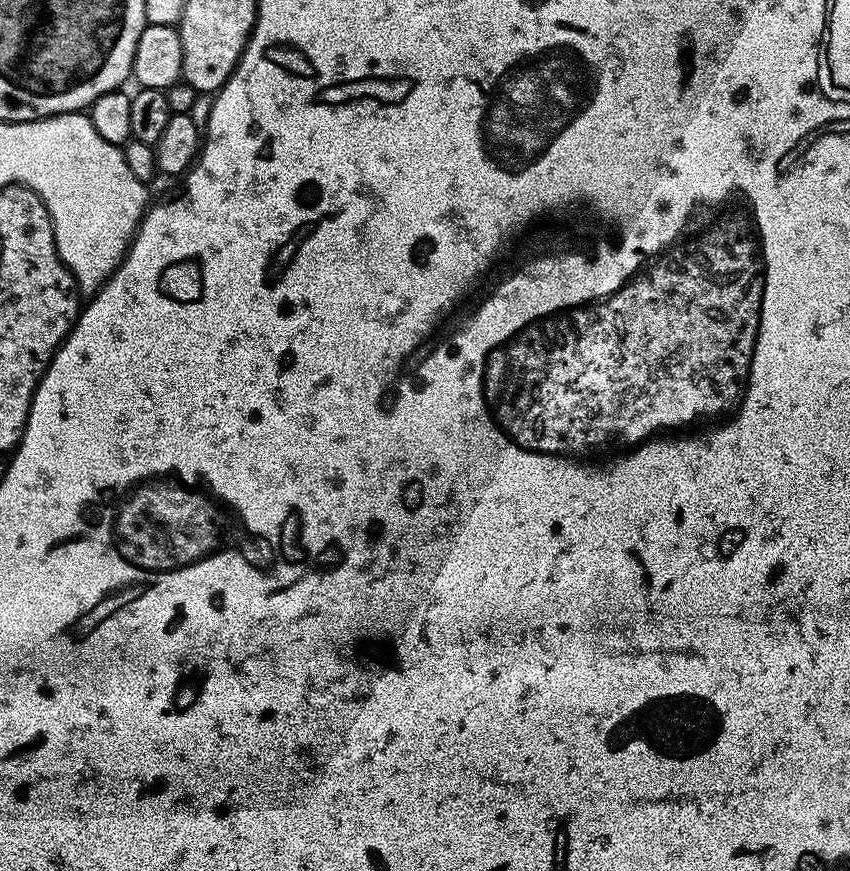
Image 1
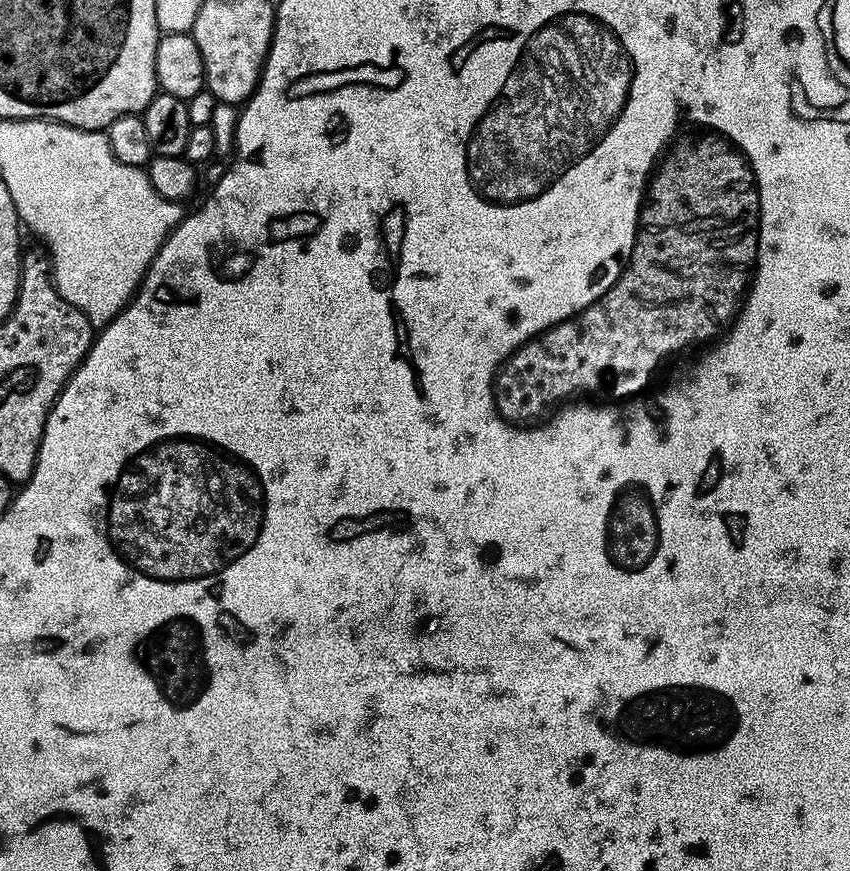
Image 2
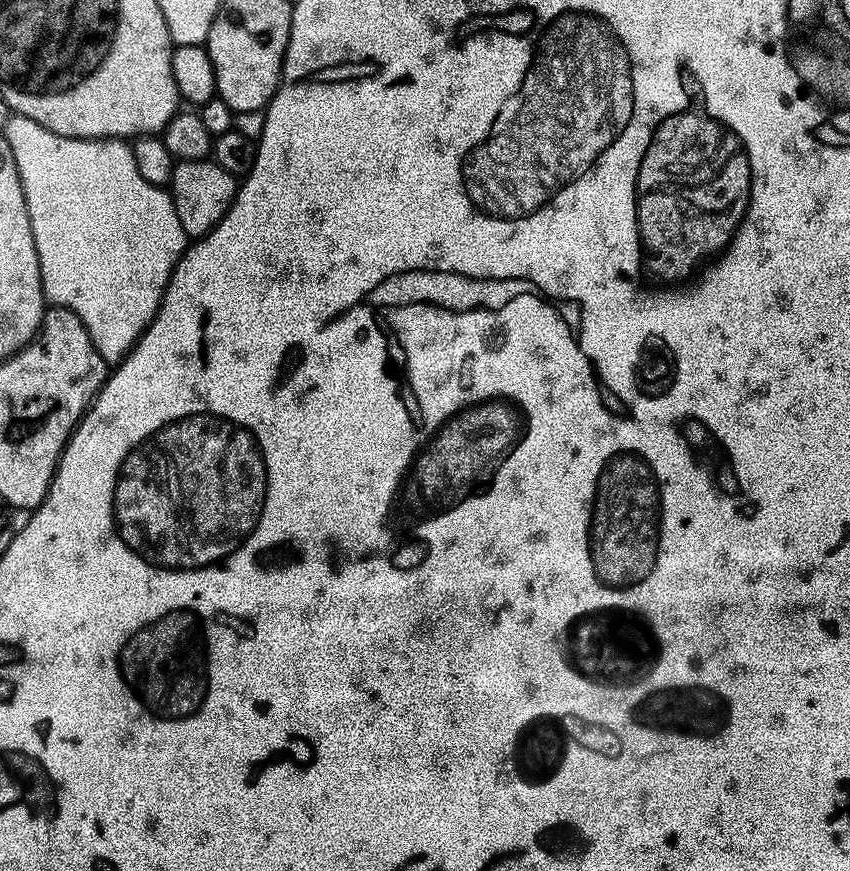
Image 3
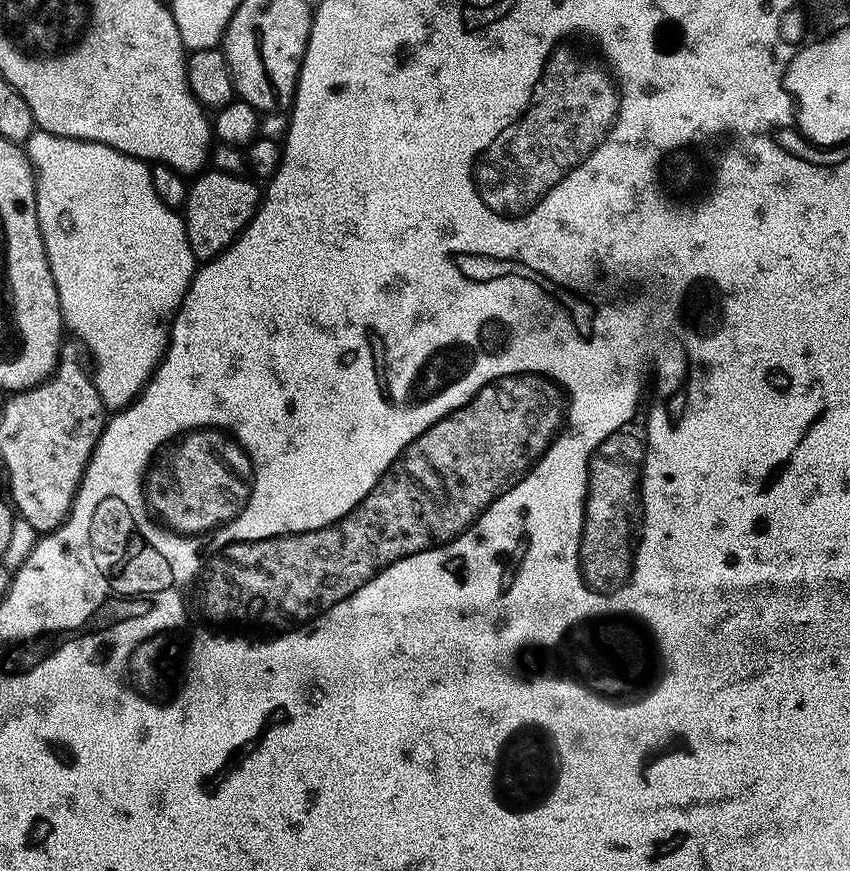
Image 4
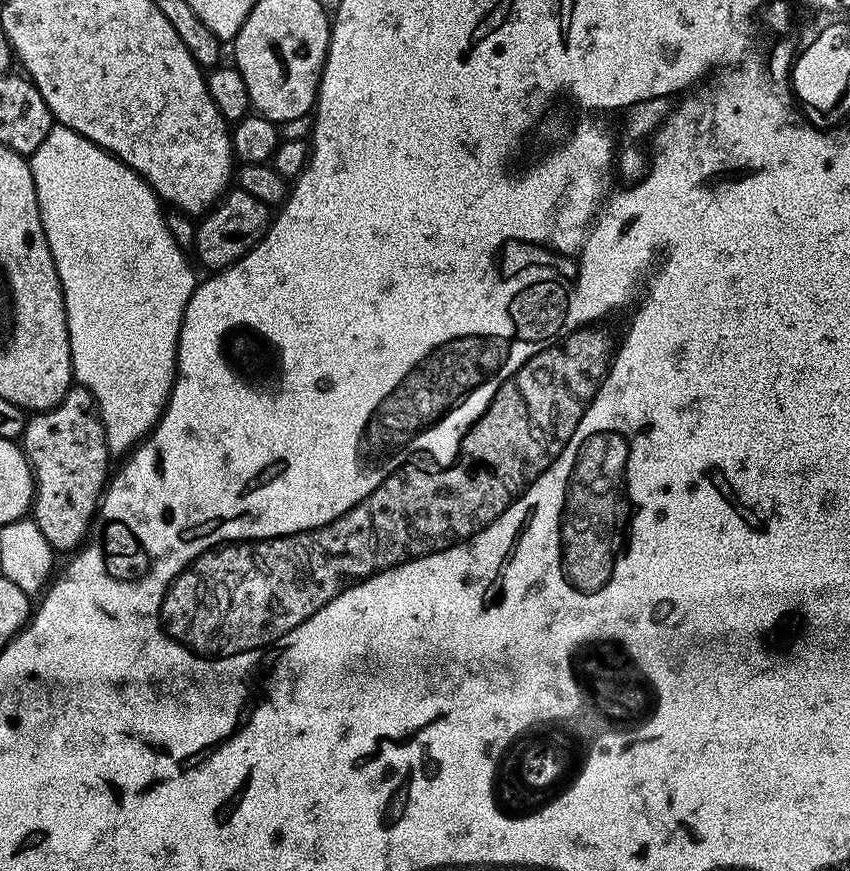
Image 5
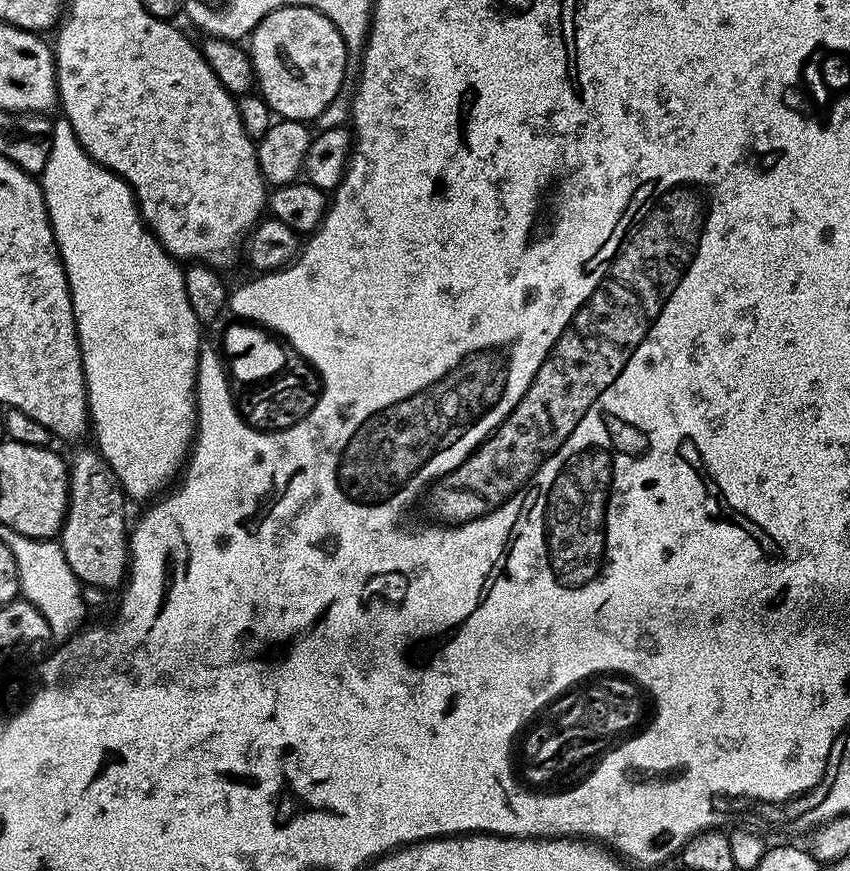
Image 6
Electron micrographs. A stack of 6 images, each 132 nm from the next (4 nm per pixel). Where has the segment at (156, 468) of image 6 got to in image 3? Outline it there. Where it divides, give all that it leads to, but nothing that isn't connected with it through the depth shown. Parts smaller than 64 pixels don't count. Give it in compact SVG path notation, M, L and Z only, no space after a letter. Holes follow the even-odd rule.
M9 115L8 121L2 125L2 138L10 146L16 169L20 175L20 185L26 198L26 210L30 218L30 230L34 234L34 246L38 250L38 266L40 267L40 281L44 287L44 298L49 305L58 308L68 308L78 318L82 318L82 326L90 334L90 342L98 354L109 366L115 366L127 355L129 349L136 344L136 339L148 327L156 316L160 305L160 297L164 295L164 288L168 279L172 277L172 270L176 266L185 248L190 243L190 237L182 230L182 222L178 222L178 214L174 210L171 195L163 187L146 182L142 174L138 174L138 166L134 166L134 156L131 147L120 138L97 138L94 140L78 140L75 136L59 136L50 129L44 128L25 116Z

